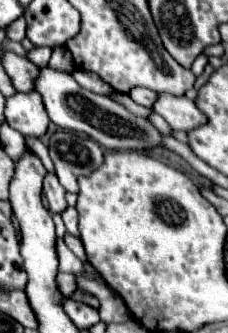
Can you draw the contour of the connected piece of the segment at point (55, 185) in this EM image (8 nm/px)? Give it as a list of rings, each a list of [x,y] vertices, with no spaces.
[[[46,174],[44,178],[44,194],[48,198],[48,204],[50,204],[50,212],[52,214],[62,214],[66,210],[66,190],[62,188],[62,184],[58,182],[56,174]]]

